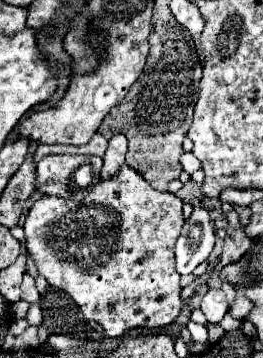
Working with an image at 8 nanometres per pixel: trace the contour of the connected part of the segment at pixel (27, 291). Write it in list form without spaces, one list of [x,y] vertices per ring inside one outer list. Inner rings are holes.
[[[24,274],[24,280],[22,280],[22,294],[20,294],[20,300],[28,302],[28,304],[34,304],[38,302],[40,294],[36,290],[36,284],[34,284],[34,278],[30,274]]]

